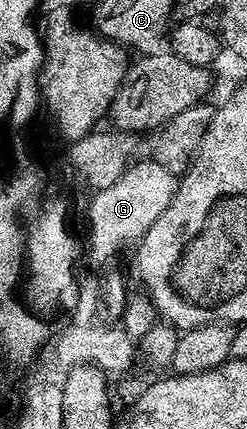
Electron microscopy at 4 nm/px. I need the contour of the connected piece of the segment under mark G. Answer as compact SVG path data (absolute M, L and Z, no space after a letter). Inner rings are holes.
M154 158L132 163L113 182L113 186L98 189L87 208L87 260L97 266L110 265L111 259L126 244L134 245L165 214L169 202L173 202L179 180L176 173L165 170Z

